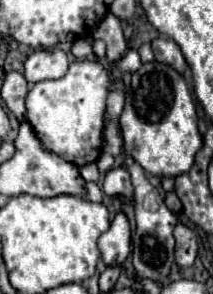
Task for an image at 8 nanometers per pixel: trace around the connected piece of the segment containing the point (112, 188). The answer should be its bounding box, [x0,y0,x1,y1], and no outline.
[103,168,133,200]

